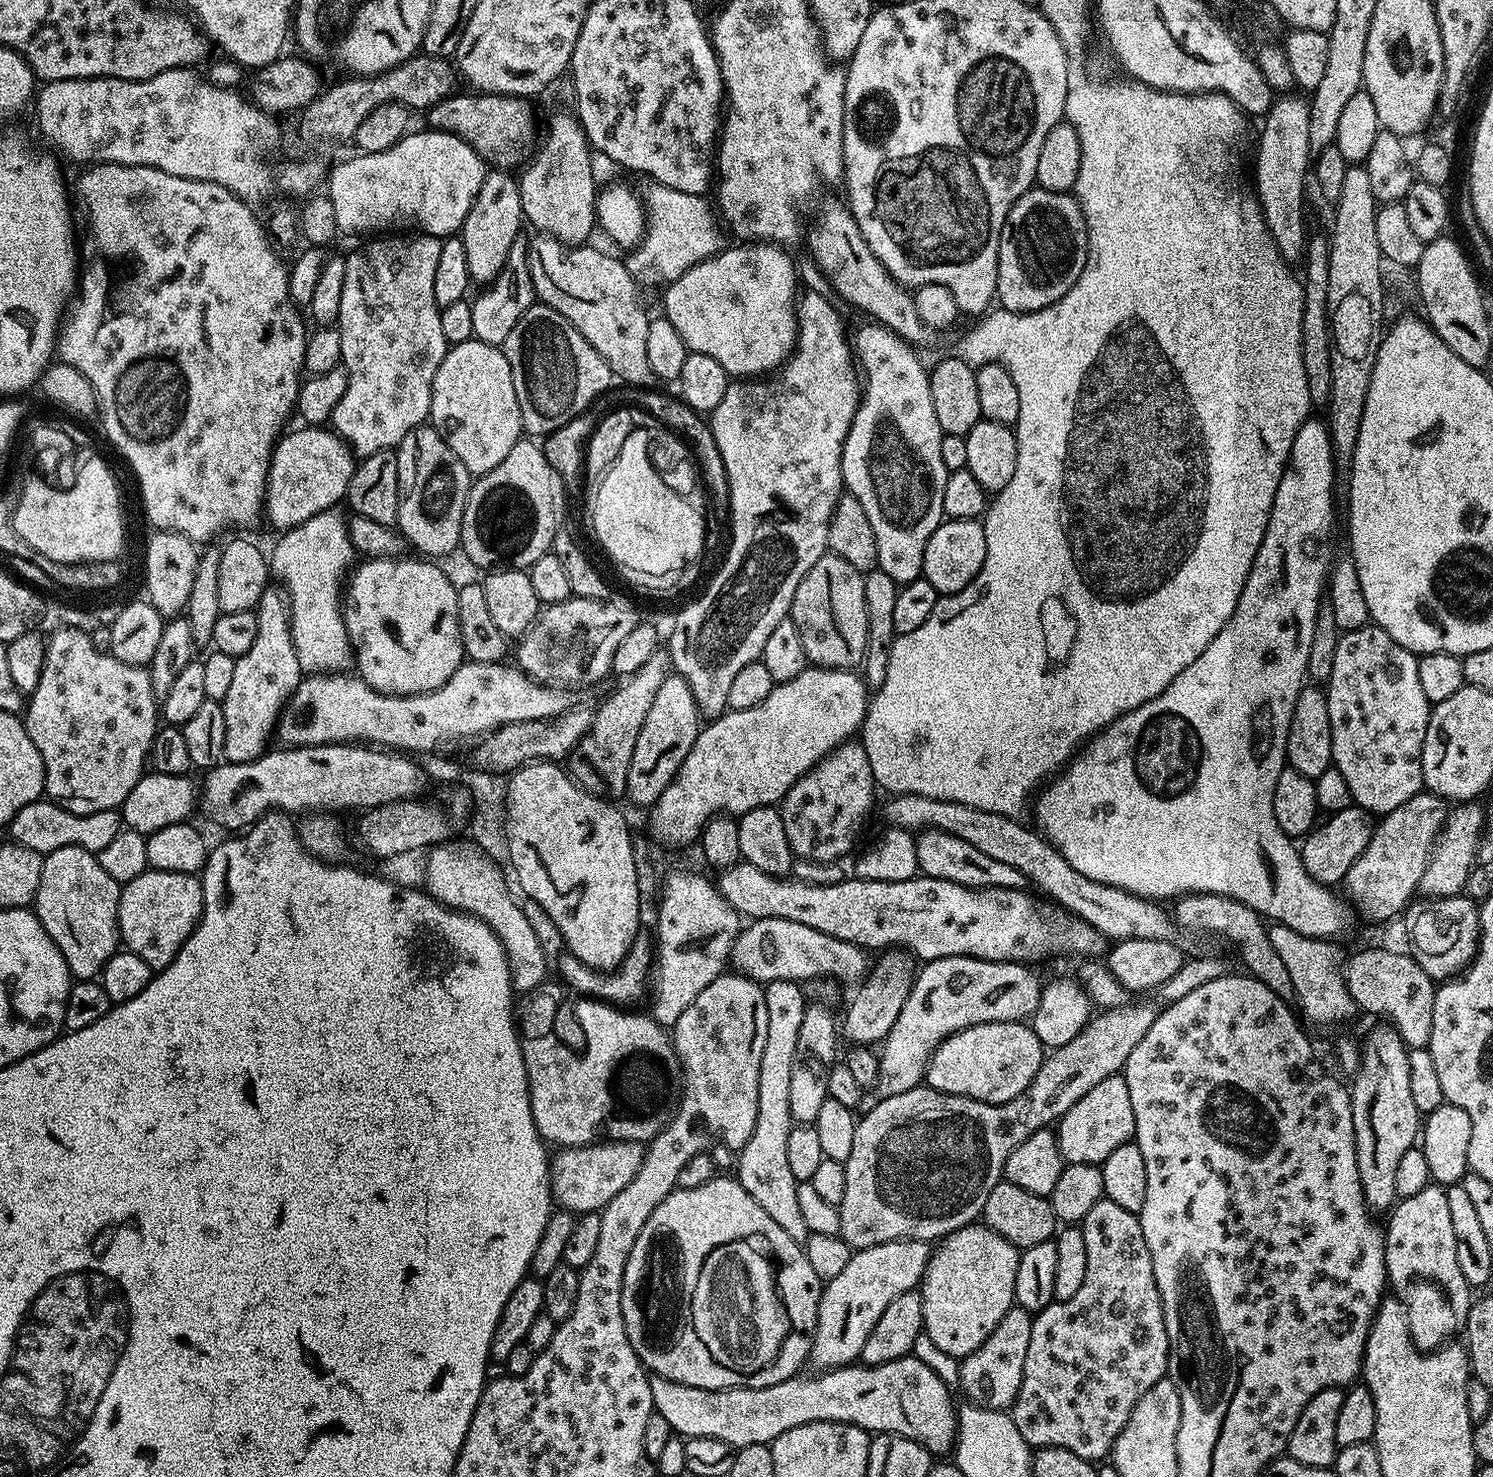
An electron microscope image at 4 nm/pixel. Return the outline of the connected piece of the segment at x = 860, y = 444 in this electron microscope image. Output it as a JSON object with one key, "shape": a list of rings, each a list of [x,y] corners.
{"shape":[[[864,323],[868,324],[854,332],[854,356],[862,373],[862,395],[842,450],[844,488],[847,495],[858,498],[862,510],[866,510],[866,519],[874,530],[874,542],[878,546],[876,568],[903,586],[921,579],[926,542],[930,542],[930,534],[934,534],[945,519],[942,490],[946,490],[949,471],[942,462],[944,431],[938,426],[934,401],[930,399],[930,372],[916,357],[917,349],[882,324]]]}

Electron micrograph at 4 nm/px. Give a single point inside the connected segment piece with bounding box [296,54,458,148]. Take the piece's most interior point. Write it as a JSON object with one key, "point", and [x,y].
{"point":[422,81]}

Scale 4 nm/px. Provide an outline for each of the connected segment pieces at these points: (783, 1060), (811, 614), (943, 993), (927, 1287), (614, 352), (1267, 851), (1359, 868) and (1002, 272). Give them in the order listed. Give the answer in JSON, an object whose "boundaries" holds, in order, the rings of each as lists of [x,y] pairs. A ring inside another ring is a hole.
{"boundaries":[[[[775,980],[763,985],[766,998],[766,1050],[762,1050],[762,1066],[758,1066],[758,1122],[750,1142],[739,1149],[738,1163],[734,1168],[735,1179],[790,1234],[801,1242],[808,1239],[808,1227],[798,1206],[798,1181],[790,1170],[786,1155],[786,1138],[794,1126],[790,1114],[790,1077],[794,1071],[794,1049],[798,1046],[798,1030],[802,1027],[802,1014],[806,1007],[804,992],[794,980]]],[[[841,556],[818,558],[794,590],[790,619],[802,634],[802,650],[806,650],[809,665],[855,669],[864,659],[868,633],[864,576]]],[[[951,956],[929,960],[921,968],[915,973],[898,1022],[894,1022],[878,1052],[880,1069],[874,1092],[880,1098],[921,1087],[929,1058],[946,1038],[979,1024],[1027,1021],[1040,1001],[1041,981],[1036,981],[1028,969],[1031,967],[1024,964]]],[[[980,1222],[967,1224],[965,1228],[954,1230],[949,1236],[943,1237],[932,1248],[932,1257],[918,1285],[922,1298],[923,1332],[930,1336],[930,1342],[934,1342],[939,1350],[957,1358],[978,1350],[978,1346],[982,1346],[982,1342],[994,1334],[998,1322],[1002,1322],[1004,1315],[1014,1306],[1014,1278],[1018,1274],[1019,1261],[1020,1252],[1015,1246]]],[[[533,235],[528,242],[528,265],[536,299],[539,303],[558,310],[558,314],[562,314],[571,322],[574,330],[578,330],[578,334],[582,334],[582,338],[586,338],[586,342],[590,342],[590,346],[594,346],[594,350],[602,354],[613,377],[620,379],[621,376],[628,386],[647,385],[647,380],[653,379],[650,362],[646,362],[646,330],[650,313],[643,308],[641,285],[636,277],[630,274],[627,263],[621,257],[619,260],[600,248],[592,247],[563,244],[553,236]]],[[[1309,418],[1304,421],[1298,434],[1294,434],[1288,463],[1284,466],[1278,490],[1274,494],[1268,529],[1258,546],[1258,554],[1250,566],[1250,574],[1242,586],[1234,614],[1230,614],[1230,622],[1222,626],[1214,642],[1210,642],[1210,646],[1202,650],[1200,657],[1190,662],[1190,666],[1186,666],[1186,670],[1182,670],[1182,674],[1178,674],[1178,678],[1174,678],[1174,682],[1170,682],[1170,686],[1166,686],[1162,694],[1150,698],[1150,702],[1142,702],[1142,706],[1107,724],[1083,745],[1082,750],[1073,755],[1059,775],[1049,779],[1039,789],[1034,800],[1036,820],[1040,823],[1039,831],[1060,851],[1062,858],[1066,858],[1066,862],[1070,862],[1070,866],[1078,870],[1078,874],[1086,874],[1086,878],[1094,882],[1121,888],[1144,900],[1157,902],[1168,902],[1166,900],[1188,896],[1191,892],[1229,896],[1250,906],[1261,917],[1284,924],[1290,930],[1312,939],[1331,941],[1351,926],[1353,909],[1339,895],[1336,897],[1329,885],[1320,884],[1310,878],[1310,874],[1306,874],[1300,848],[1292,845],[1295,844],[1293,837],[1287,836],[1274,818],[1274,786],[1278,786],[1278,774],[1282,774],[1288,759],[1286,738],[1290,734],[1290,718],[1294,714],[1294,702],[1298,702],[1300,689],[1306,684],[1304,675],[1308,672],[1308,659],[1312,656],[1312,643],[1316,640],[1316,615],[1320,612],[1320,595],[1324,592],[1324,583],[1332,568],[1332,527],[1336,524],[1336,504],[1332,501],[1332,491],[1337,491],[1337,488],[1328,425],[1323,419]]],[[[1422,790],[1417,796],[1410,798],[1410,802],[1402,802],[1398,810],[1385,812],[1379,817],[1378,823],[1372,829],[1370,842],[1366,842],[1366,850],[1358,854],[1354,866],[1350,866],[1342,881],[1342,889],[1344,888],[1345,892],[1343,895],[1351,901],[1359,915],[1361,912],[1368,920],[1388,920],[1391,916],[1399,917],[1412,903],[1420,887],[1422,870],[1426,870],[1426,862],[1432,853],[1432,845],[1436,843],[1436,837],[1439,836],[1440,828],[1449,811],[1449,801],[1444,797]]],[[[1033,186],[1006,214],[998,246],[996,300],[1006,312],[1037,312],[1062,298],[1086,266],[1088,227],[1075,195]]]]}

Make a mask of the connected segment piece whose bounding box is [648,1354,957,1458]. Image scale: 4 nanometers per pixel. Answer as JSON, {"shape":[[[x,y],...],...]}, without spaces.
{"shape":[[[909,1354],[885,1364],[857,1362],[842,1368],[817,1371],[816,1376],[797,1374],[765,1388],[723,1388],[722,1390],[702,1390],[694,1386],[676,1384],[661,1376],[649,1375],[650,1398],[655,1412],[662,1414],[670,1422],[673,1433],[680,1438],[720,1439],[739,1450],[755,1444],[771,1445],[778,1434],[794,1430],[794,1426],[806,1426],[810,1422],[834,1422],[835,1424],[857,1424],[869,1434],[889,1432],[895,1436],[905,1436],[927,1448],[933,1457],[940,1458],[943,1452],[951,1453],[957,1438],[957,1405],[952,1404],[949,1385],[925,1362]]]}

